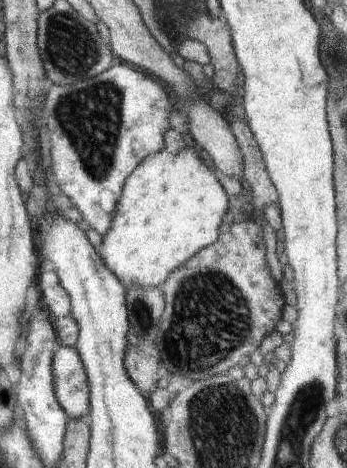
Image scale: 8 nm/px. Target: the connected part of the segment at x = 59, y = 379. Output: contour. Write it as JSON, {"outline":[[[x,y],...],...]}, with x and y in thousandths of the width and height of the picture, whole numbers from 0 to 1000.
{"outline":[[[176,741],[153,759],[159,848],[205,895],[251,895],[256,885],[256,814],[216,744]]]}

